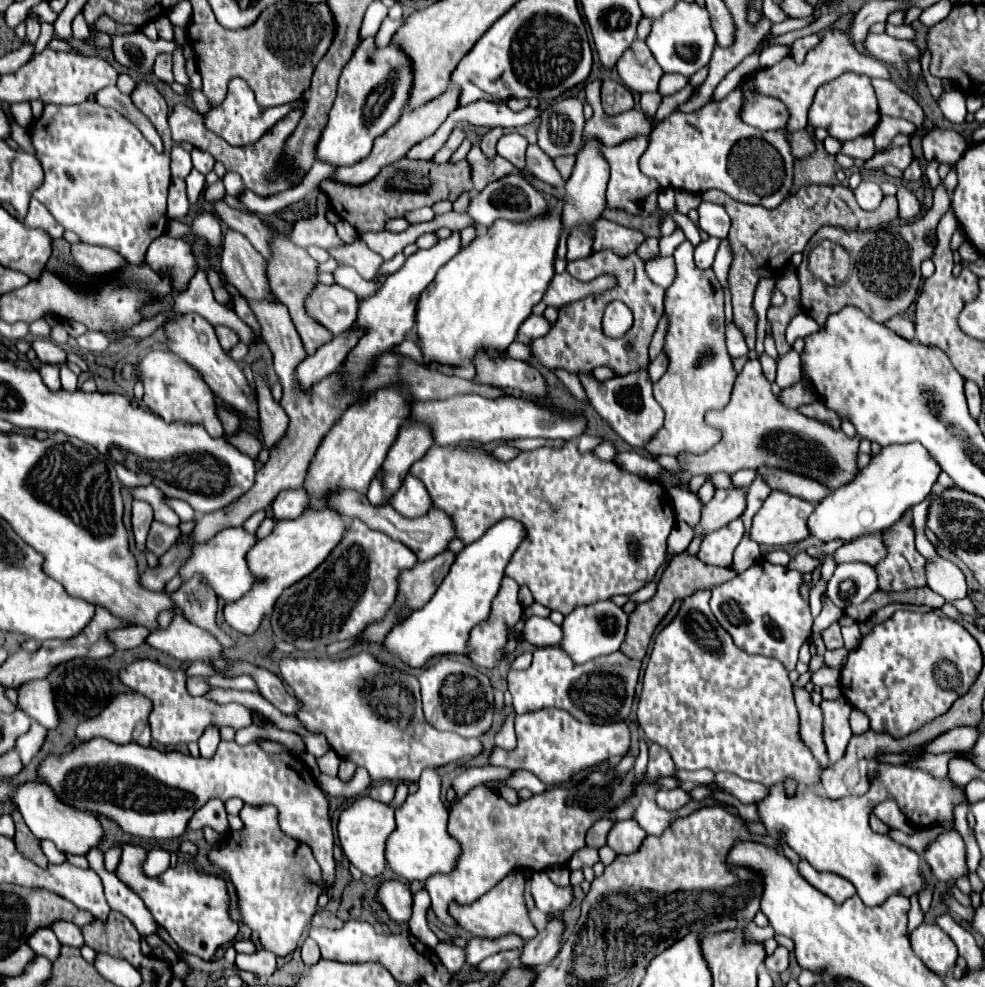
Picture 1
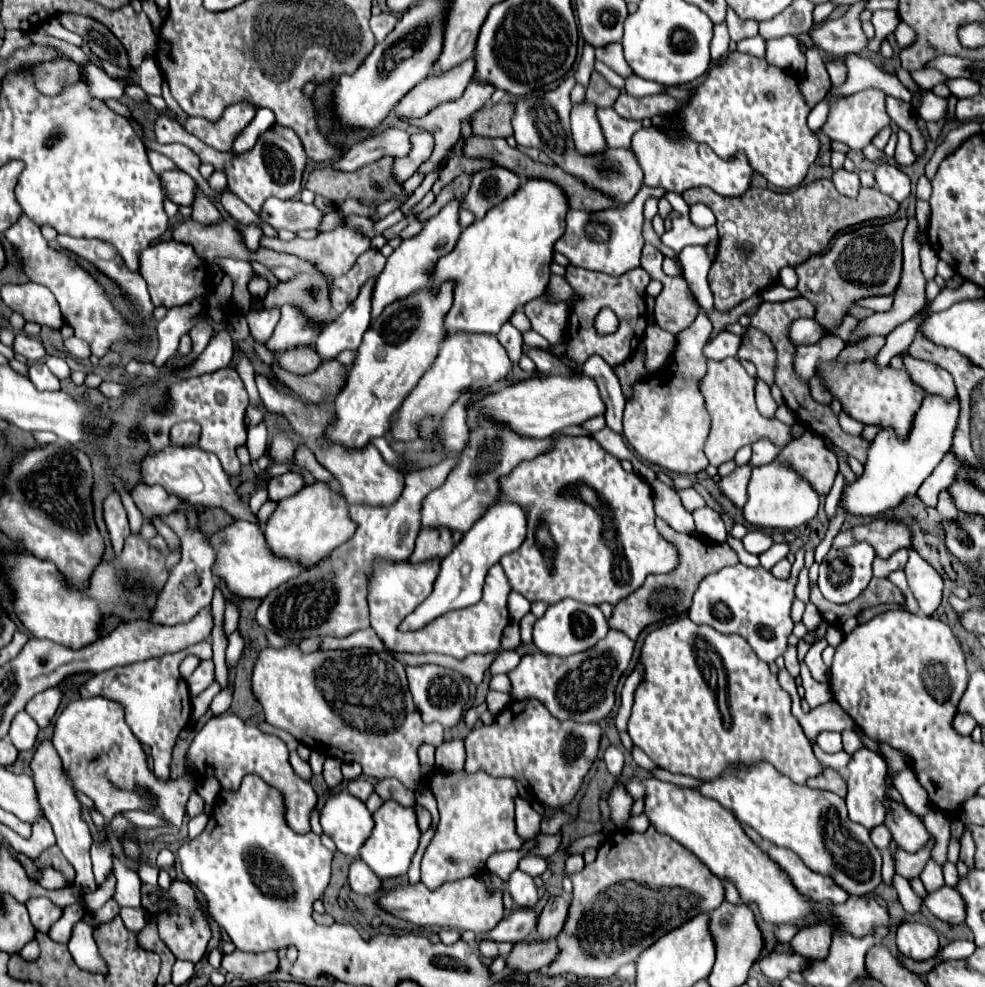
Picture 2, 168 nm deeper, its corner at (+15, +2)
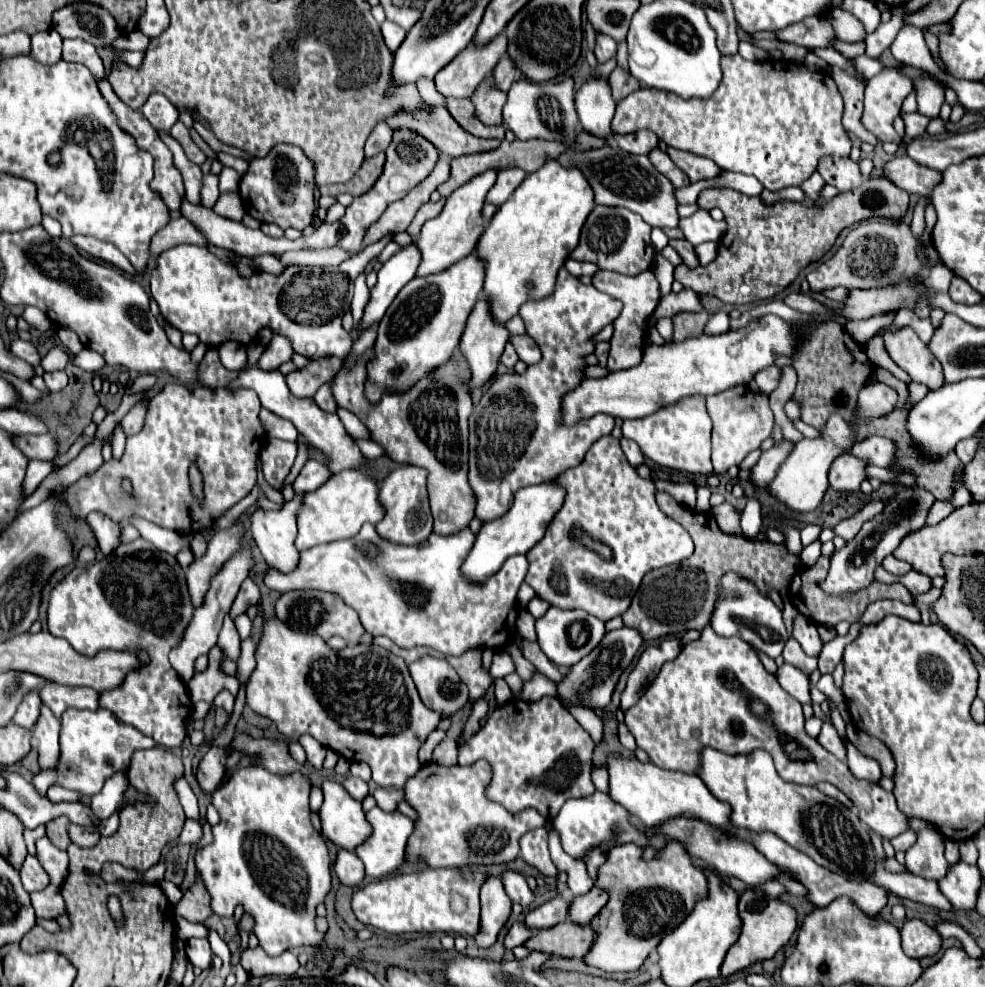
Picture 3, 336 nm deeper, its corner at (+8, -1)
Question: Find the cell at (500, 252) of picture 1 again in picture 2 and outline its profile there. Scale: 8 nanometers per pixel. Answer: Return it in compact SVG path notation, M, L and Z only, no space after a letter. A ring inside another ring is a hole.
M531 178L517 188L503 202L493 206L481 220L475 220L469 228L463 230L461 240L455 250L445 254L435 268L431 286L439 286L445 280L455 280L455 302L445 318L447 332L483 332L497 334L501 324L505 324L517 308L523 308L527 302L539 298L549 282L549 266L553 262L553 244L565 232L565 216L569 202L565 192L551 180Z

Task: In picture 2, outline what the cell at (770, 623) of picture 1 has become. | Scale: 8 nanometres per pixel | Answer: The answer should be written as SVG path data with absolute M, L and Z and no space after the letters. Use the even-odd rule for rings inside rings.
M802 547L797 551L789 580L777 580L761 566L749 568L745 564L727 566L715 574L705 576L699 584L699 590L695 592L689 618L695 624L707 624L725 634L743 636L763 662L775 662L781 652L785 652L787 636L793 630L789 610L795 598L793 588L797 582L799 568L804 567L804 558L805 548Z

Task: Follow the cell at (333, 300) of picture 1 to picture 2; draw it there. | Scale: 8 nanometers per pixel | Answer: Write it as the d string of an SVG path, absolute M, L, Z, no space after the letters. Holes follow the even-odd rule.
M281 308L281 320L273 332L273 336L265 342L265 348L275 354L283 354L291 348L299 348L303 344L315 342L319 332L309 332L305 328L305 320L293 312L293 308Z

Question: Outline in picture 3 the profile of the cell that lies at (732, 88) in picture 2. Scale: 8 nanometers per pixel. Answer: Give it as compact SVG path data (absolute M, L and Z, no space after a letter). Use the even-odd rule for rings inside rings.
M722 55L722 73L724 73L724 77L720 81L720 87L712 93L710 99L680 99L678 95L672 95L668 91L656 91L656 89L638 89L638 91L634 91L632 95L628 95L626 99L622 99L616 105L616 115L614 115L614 121L612 121L612 133L622 133L624 135L624 133L632 133L632 131L638 131L638 129L650 129L666 145L672 145L676 149L684 149L684 151L692 151L696 155L708 157L720 169L754 175L756 179L760 179L760 183L768 191L780 191L780 189L786 189L786 187L798 187L800 183L804 183L804 179L808 179L808 175L814 173L816 163L820 163L820 159L824 155L850 155L852 143L850 143L850 137L846 135L846 131L842 127L842 121L840 121L842 111L844 111L844 103L842 103L840 91L836 89L836 83L830 77L830 73L824 73L824 71L814 71L812 73L802 63L792 63L792 61L772 61L772 59L768 59L768 61L746 61L740 55Z

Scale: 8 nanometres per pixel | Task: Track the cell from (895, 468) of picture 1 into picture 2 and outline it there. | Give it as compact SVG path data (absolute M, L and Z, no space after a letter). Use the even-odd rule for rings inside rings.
M927 394L915 412L913 426L905 440L899 440L891 428L879 432L869 448L863 476L845 486L843 502L847 512L855 516L879 516L881 512L899 506L905 496L915 494L919 486L931 476L941 458L951 450L959 410L959 398Z

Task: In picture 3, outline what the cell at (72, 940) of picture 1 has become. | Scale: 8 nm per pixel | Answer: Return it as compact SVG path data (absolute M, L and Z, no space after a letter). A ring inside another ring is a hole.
M50 885L44 891L32 893L30 899L32 899L32 907L40 919L58 919L58 917L68 915L68 911L64 907L64 897L60 895L60 887L56 887L56 885Z

